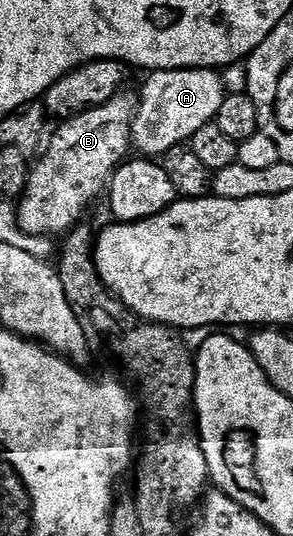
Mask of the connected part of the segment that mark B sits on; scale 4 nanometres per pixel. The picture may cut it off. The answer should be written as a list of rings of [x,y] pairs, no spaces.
[[[119,92],[103,106],[75,114],[59,125],[62,127],[51,136],[42,159],[31,165],[26,191],[17,199],[17,225],[21,231],[59,235],[69,232],[79,225],[90,201],[107,189],[115,170],[132,150],[136,98],[126,93]]]

